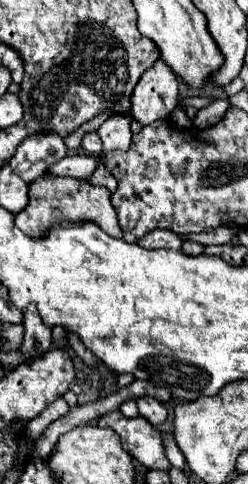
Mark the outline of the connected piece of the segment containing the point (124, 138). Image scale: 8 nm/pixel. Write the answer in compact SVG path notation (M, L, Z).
M111 115L99 129L99 137L103 141L103 155L113 149L129 149L131 145L131 129L129 129L131 117L127 115Z

